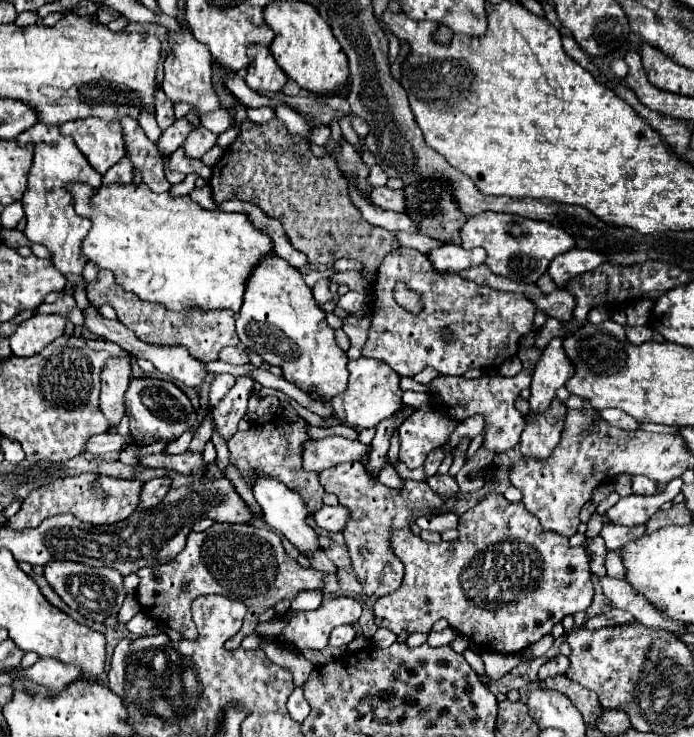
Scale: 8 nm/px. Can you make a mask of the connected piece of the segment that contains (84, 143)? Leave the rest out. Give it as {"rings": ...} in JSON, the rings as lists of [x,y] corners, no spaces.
{"rings":[[[79,118],[65,122],[61,126],[63,136],[71,136],[77,144],[77,148],[83,152],[87,162],[103,176],[113,164],[117,164],[125,156],[125,140],[123,140],[123,128],[119,122],[103,122],[101,118]]]}

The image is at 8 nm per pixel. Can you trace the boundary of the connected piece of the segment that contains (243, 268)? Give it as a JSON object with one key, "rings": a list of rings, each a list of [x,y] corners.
{"rings":[[[71,184],[69,186],[73,198],[75,198],[75,212],[79,216],[85,216],[93,222],[93,230],[91,234],[87,234],[85,238],[85,246],[83,246],[83,252],[87,254],[87,258],[91,262],[95,262],[99,268],[107,268],[115,274],[115,280],[129,292],[135,292],[141,300],[147,300],[147,302],[157,302],[157,304],[163,304],[167,310],[193,310],[193,308],[199,308],[199,310],[223,310],[223,308],[229,308],[233,312],[239,312],[241,310],[241,304],[243,304],[243,294],[245,294],[245,282],[249,280],[251,272],[255,270],[255,266],[267,256],[267,254],[273,254],[275,252],[275,244],[273,244],[273,238],[265,232],[265,230],[259,230],[247,214],[243,212],[223,212],[223,210],[205,210],[201,208],[199,204],[195,204],[189,196],[177,196],[173,198],[169,192],[165,194],[153,194],[149,190],[149,186],[145,184],[113,184],[113,186],[101,186],[97,190],[95,196],[91,196],[91,190],[85,186],[85,184]]]}

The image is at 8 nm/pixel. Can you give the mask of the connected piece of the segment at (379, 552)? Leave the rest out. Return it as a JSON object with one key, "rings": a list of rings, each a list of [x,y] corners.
{"rings":[[[345,462],[341,466],[333,466],[329,470],[323,470],[319,474],[321,486],[325,492],[331,492],[339,498],[339,504],[349,510],[349,520],[343,530],[345,544],[349,548],[349,556],[353,562],[353,570],[363,584],[367,594],[385,596],[397,586],[401,586],[401,574],[403,566],[393,558],[393,552],[389,550],[389,530],[391,528],[409,528],[417,516],[431,514],[431,506],[439,506],[445,512],[455,504],[455,498],[441,500],[427,482],[415,482],[405,480],[401,490],[391,490],[383,486],[379,480],[373,480],[365,474],[365,468],[359,462]]]}

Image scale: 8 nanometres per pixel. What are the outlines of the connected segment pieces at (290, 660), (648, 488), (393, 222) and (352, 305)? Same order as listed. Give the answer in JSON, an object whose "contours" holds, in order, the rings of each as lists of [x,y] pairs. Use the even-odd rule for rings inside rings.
{"contours":[[[[265,640],[265,642],[263,642],[263,652],[267,654],[269,660],[273,660],[275,664],[279,664],[279,666],[283,666],[285,670],[291,672],[295,686],[303,686],[303,682],[309,678],[311,670],[315,668],[309,660],[303,658],[303,654],[293,652],[293,650],[287,650],[287,648],[281,648],[277,642]]],[[[635,476],[633,478],[633,492],[635,494],[653,494],[657,482],[647,476]]],[[[349,186],[349,194],[351,194],[351,200],[357,204],[357,208],[361,210],[363,218],[373,224],[373,226],[379,226],[379,228],[385,228],[385,230],[395,230],[395,232],[415,232],[417,226],[415,222],[407,216],[407,214],[401,214],[401,212],[393,212],[393,210],[385,210],[385,208],[379,208],[379,206],[373,206],[369,200],[365,200],[361,196],[361,192],[353,186]]],[[[349,291],[343,296],[340,296],[339,304],[347,313],[358,312],[365,304],[365,295],[355,291]]]]}

